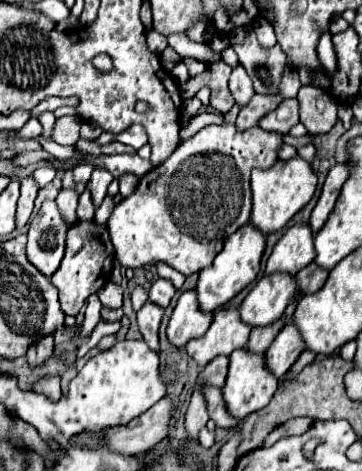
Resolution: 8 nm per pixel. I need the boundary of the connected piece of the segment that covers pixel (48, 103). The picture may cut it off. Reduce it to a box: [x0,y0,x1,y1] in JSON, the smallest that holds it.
[31,98,79,116]

